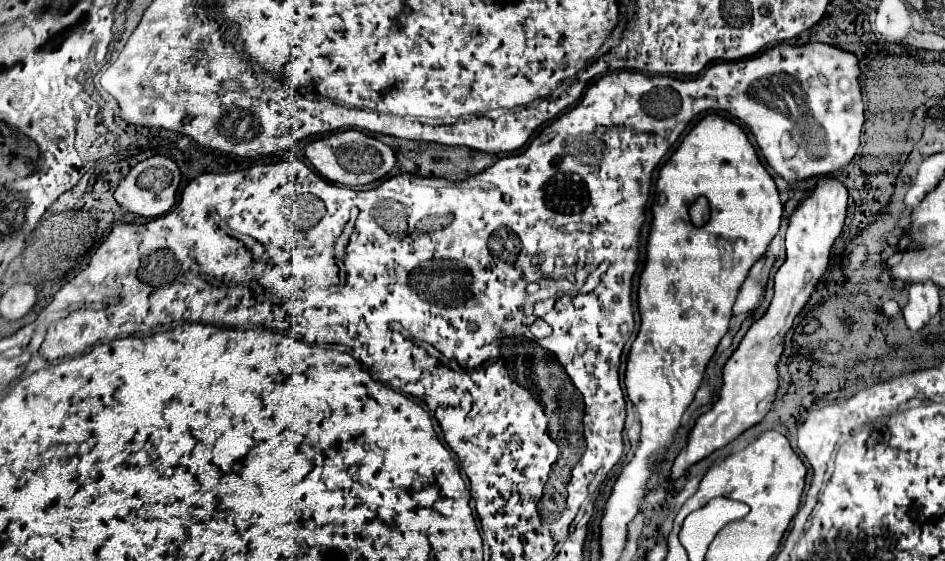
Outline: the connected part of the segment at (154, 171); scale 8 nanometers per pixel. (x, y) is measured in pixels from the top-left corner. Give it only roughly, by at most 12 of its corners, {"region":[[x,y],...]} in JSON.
{"region":[[155,155],[117,187],[123,211],[155,219],[177,203],[179,167]]}

